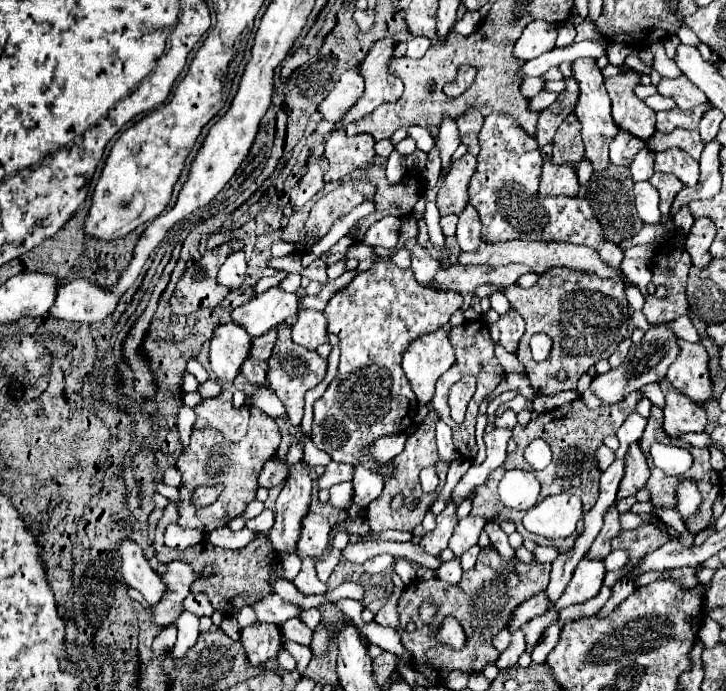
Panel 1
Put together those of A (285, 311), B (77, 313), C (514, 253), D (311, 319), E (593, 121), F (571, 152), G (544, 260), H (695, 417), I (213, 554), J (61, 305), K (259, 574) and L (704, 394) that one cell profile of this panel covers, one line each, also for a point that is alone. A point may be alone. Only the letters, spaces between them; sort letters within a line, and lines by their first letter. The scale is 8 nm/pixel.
A
B J
C G
D
E
F
H
I K
L

